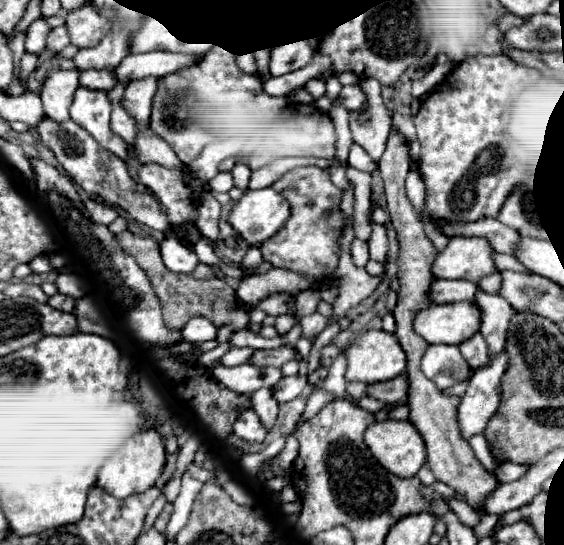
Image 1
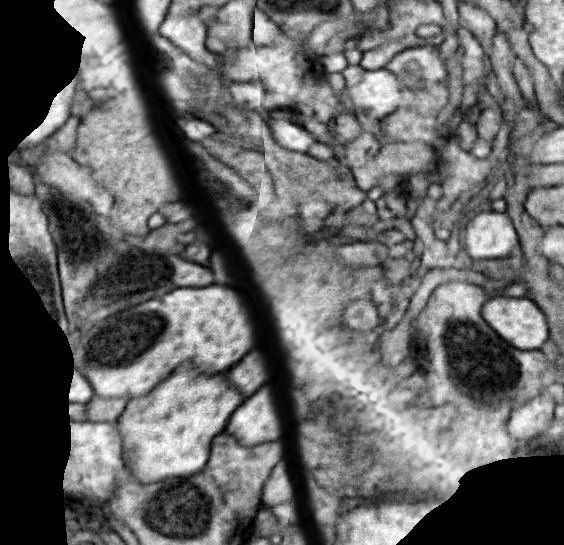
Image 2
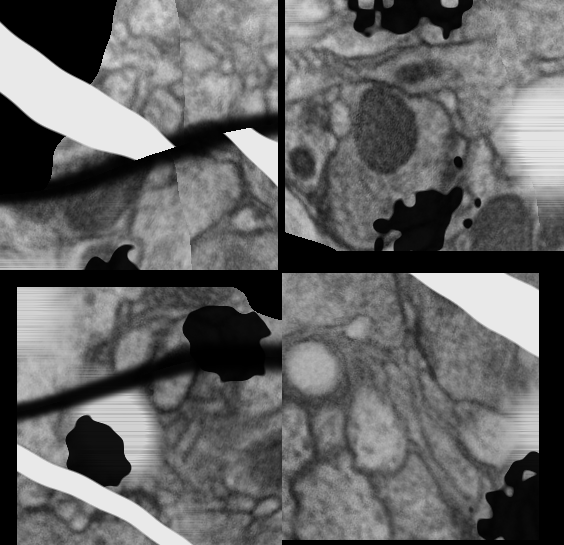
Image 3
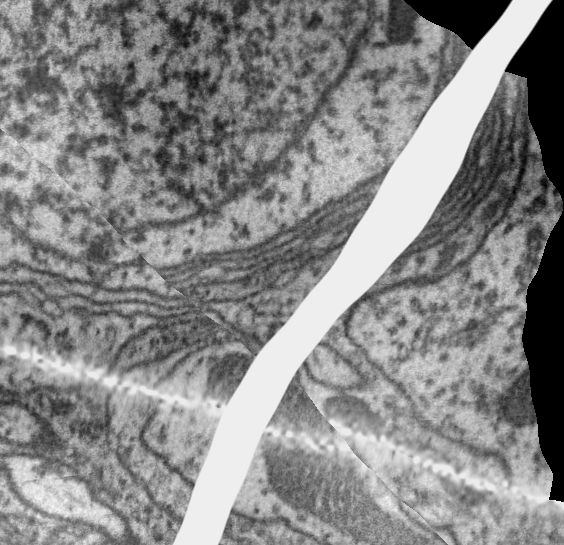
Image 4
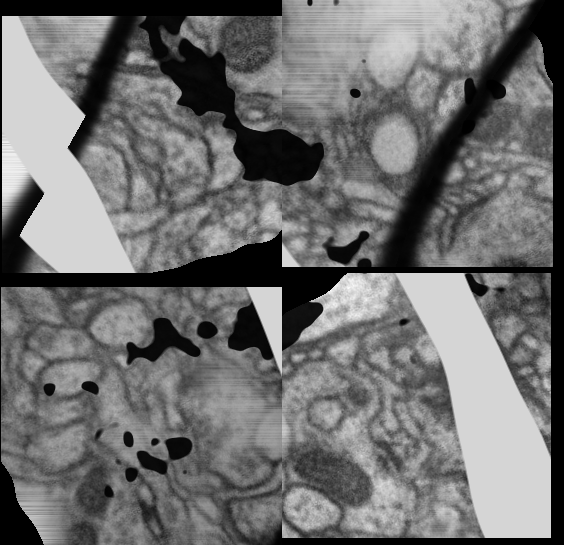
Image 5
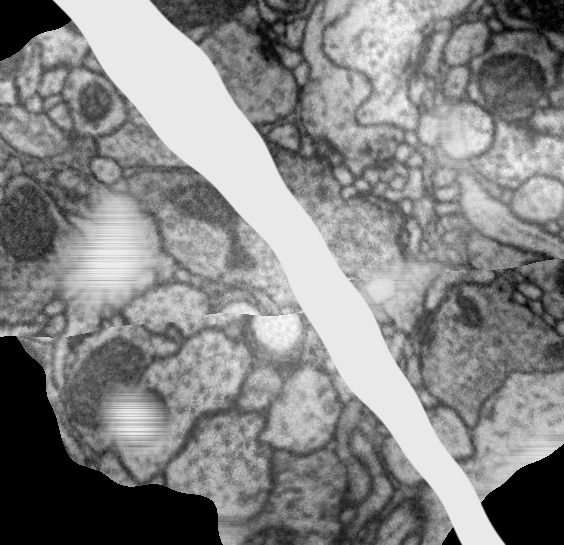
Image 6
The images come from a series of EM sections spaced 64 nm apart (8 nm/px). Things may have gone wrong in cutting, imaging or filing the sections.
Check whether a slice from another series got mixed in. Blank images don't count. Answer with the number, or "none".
4

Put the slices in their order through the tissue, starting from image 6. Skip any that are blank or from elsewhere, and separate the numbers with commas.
6, 3, 2, 1, 5

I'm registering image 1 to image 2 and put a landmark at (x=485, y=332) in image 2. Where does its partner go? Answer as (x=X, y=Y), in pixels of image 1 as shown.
(x=364, y=457)

